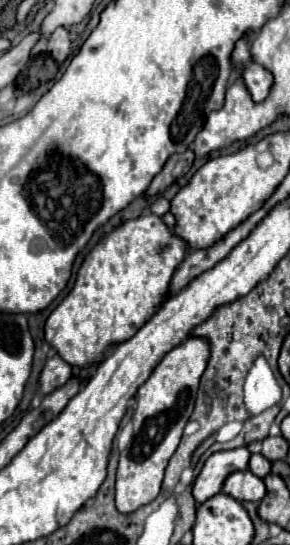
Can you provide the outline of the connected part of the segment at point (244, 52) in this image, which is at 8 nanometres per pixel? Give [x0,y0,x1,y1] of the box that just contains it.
[232,32,274,102]

